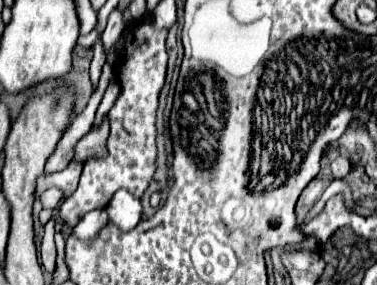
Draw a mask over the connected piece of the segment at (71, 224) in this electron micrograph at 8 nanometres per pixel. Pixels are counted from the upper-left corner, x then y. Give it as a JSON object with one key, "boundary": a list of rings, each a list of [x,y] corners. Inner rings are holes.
{"boundary":[[[143,22],[143,26],[131,26],[125,30],[123,44],[117,48],[119,62],[117,74],[121,80],[121,94],[115,106],[109,110],[111,134],[107,140],[109,154],[105,158],[93,158],[85,162],[81,182],[77,190],[63,200],[59,206],[59,216],[67,228],[75,228],[77,222],[95,208],[105,208],[111,196],[125,188],[135,198],[141,198],[149,180],[155,172],[155,110],[159,92],[165,82],[167,70],[167,50],[165,50],[167,30],[155,30],[151,22]]]}

